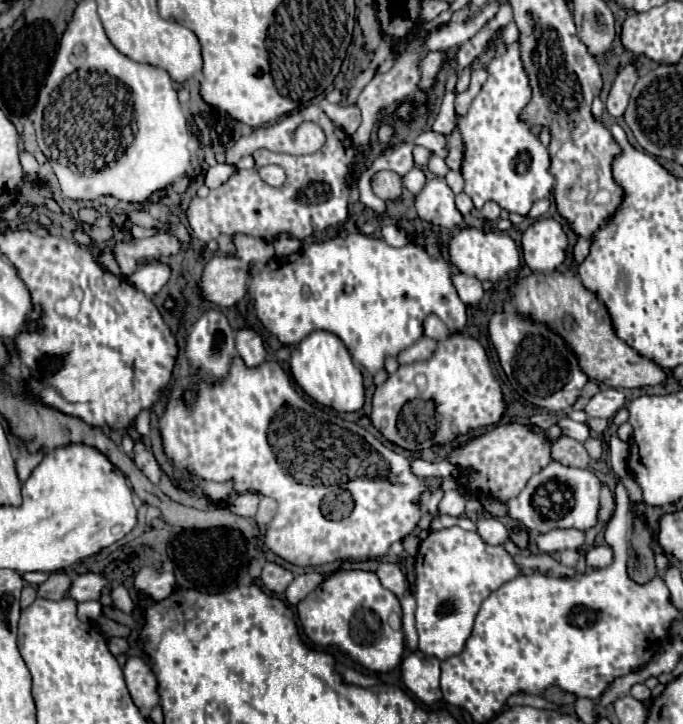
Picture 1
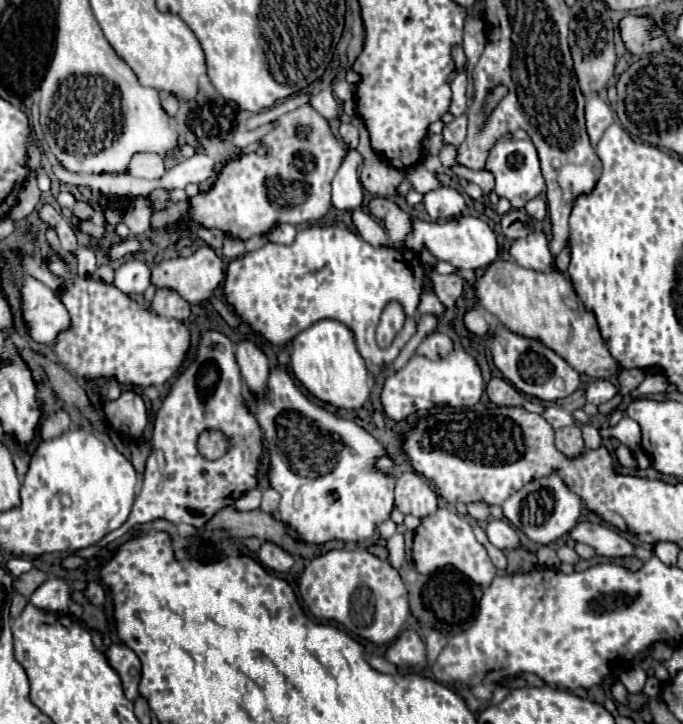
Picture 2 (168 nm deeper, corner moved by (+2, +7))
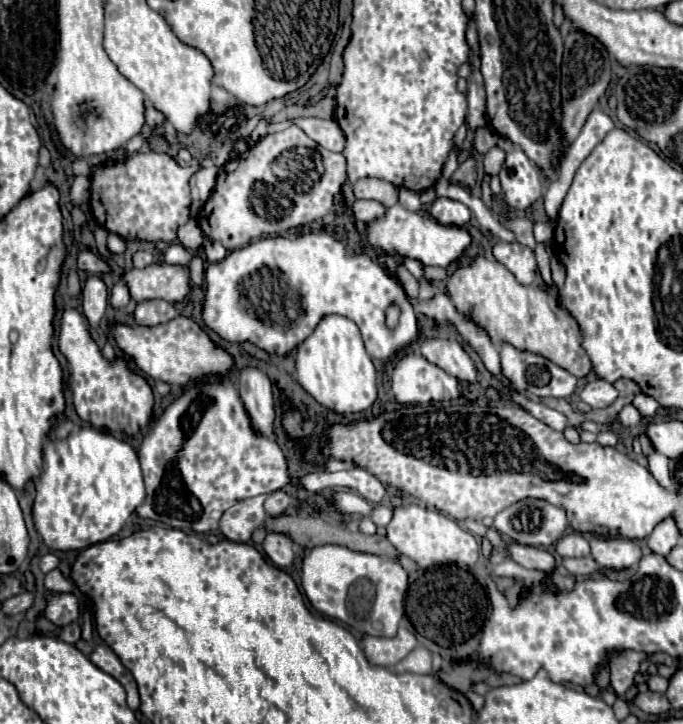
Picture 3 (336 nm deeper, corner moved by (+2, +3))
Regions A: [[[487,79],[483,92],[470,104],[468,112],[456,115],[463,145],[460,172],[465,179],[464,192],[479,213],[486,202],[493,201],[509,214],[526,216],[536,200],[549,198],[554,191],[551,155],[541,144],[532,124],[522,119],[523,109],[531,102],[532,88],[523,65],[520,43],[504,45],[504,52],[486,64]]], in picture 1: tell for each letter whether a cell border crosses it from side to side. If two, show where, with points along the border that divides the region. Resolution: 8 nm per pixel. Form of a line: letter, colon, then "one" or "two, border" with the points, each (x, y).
A: one

